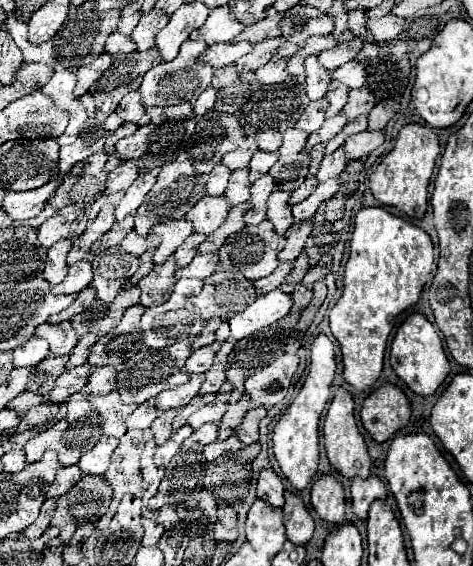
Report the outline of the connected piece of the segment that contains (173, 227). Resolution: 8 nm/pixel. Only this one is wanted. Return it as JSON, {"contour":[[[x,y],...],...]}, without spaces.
{"contour":[[[173,220],[173,222],[157,224],[151,232],[161,236],[161,244],[153,256],[153,262],[163,264],[185,242],[185,238],[193,232],[193,224],[189,220]]]}

